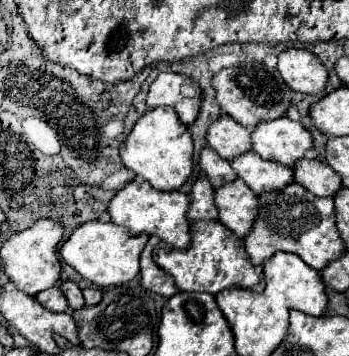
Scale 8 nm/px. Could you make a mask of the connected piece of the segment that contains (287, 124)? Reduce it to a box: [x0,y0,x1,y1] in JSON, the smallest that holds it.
[252,117,314,167]

